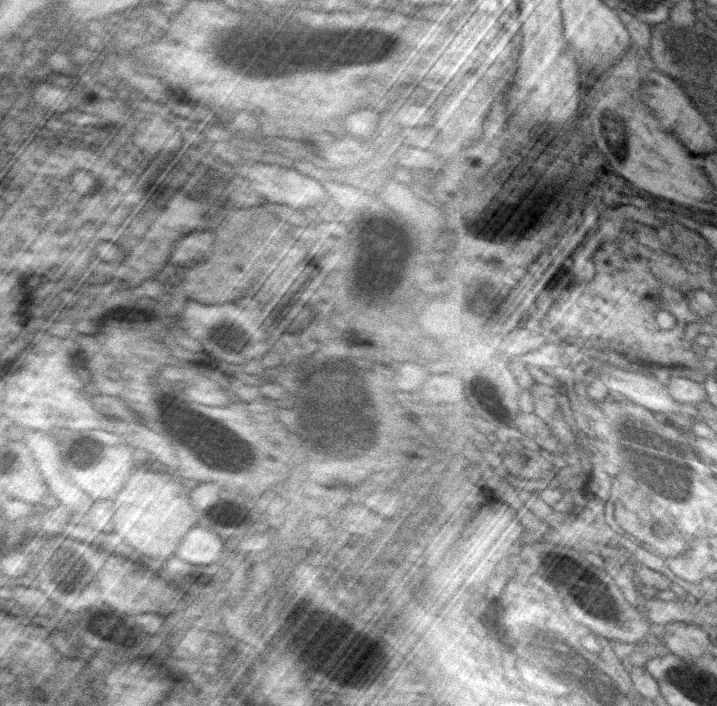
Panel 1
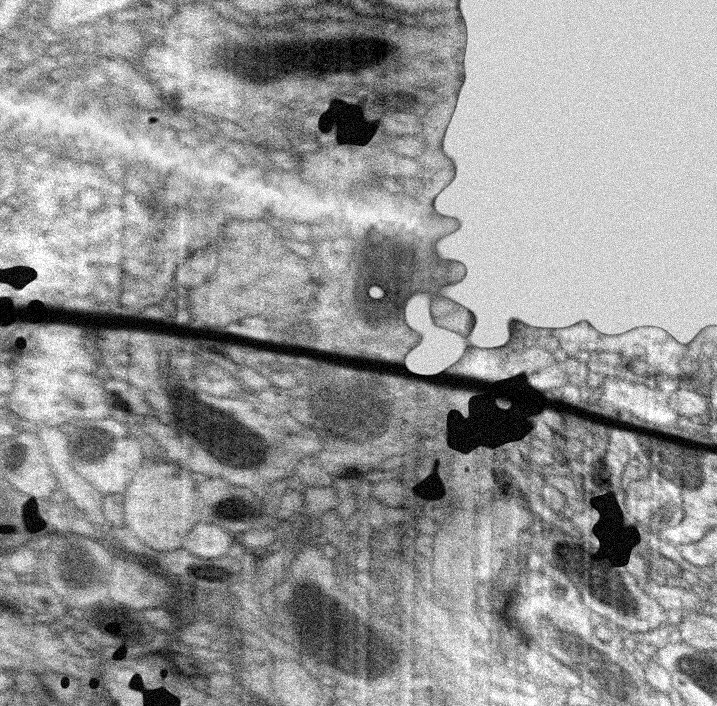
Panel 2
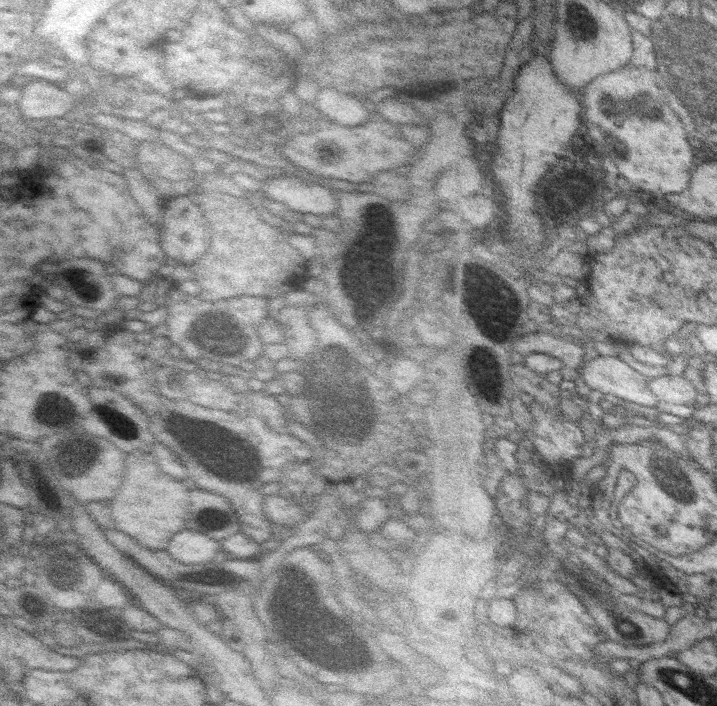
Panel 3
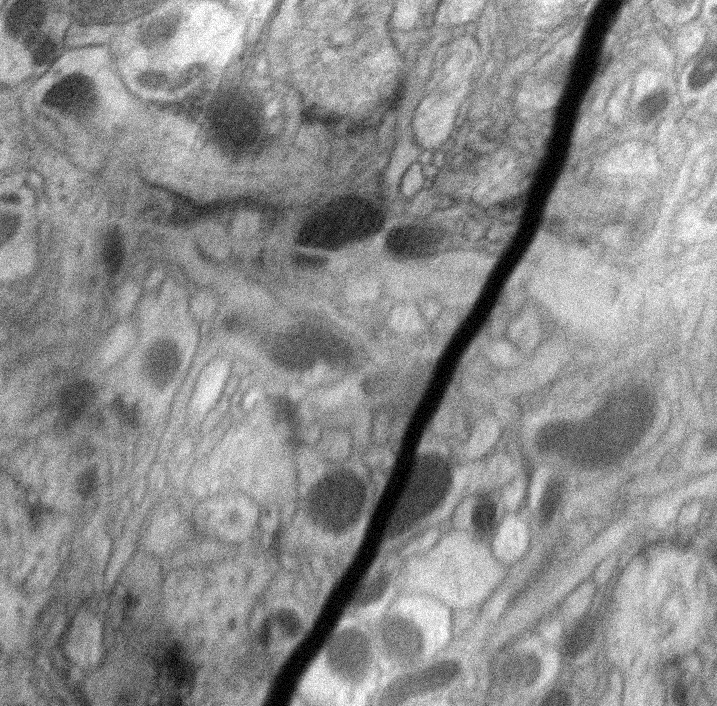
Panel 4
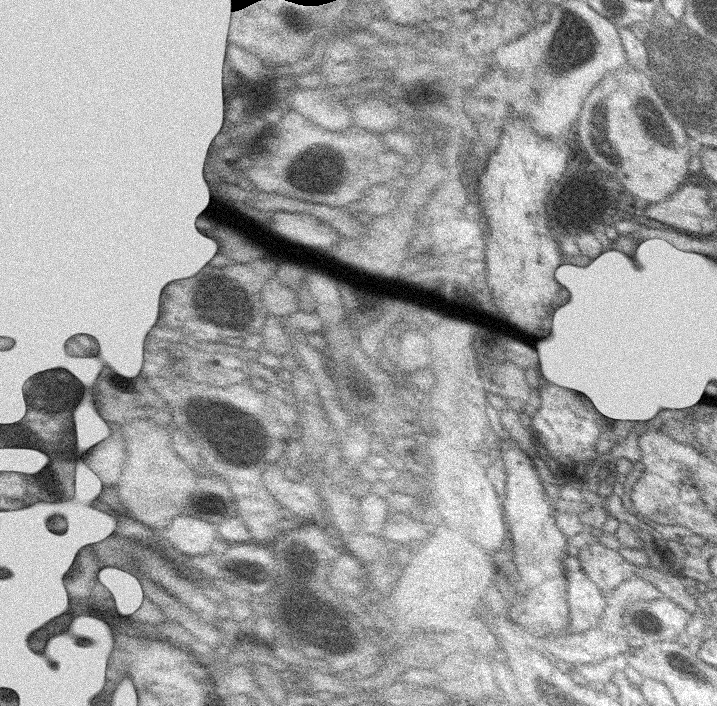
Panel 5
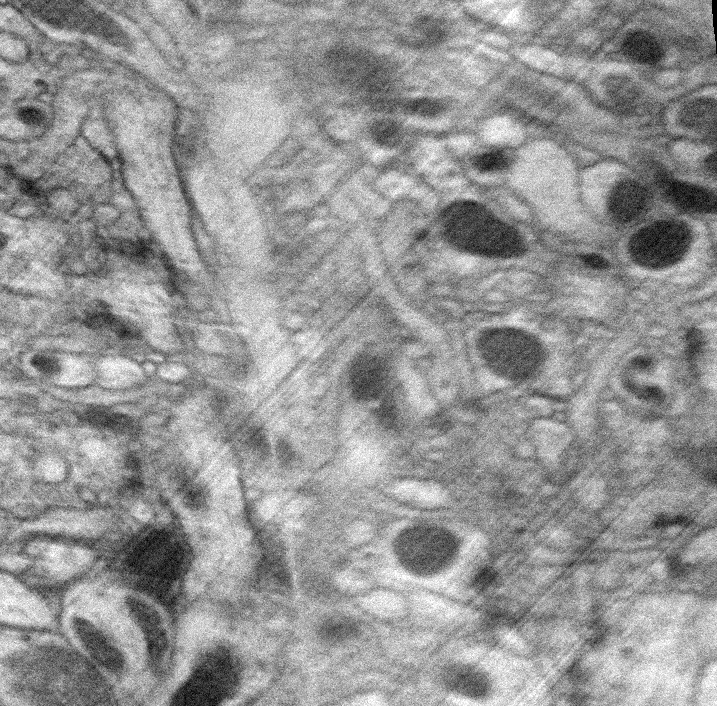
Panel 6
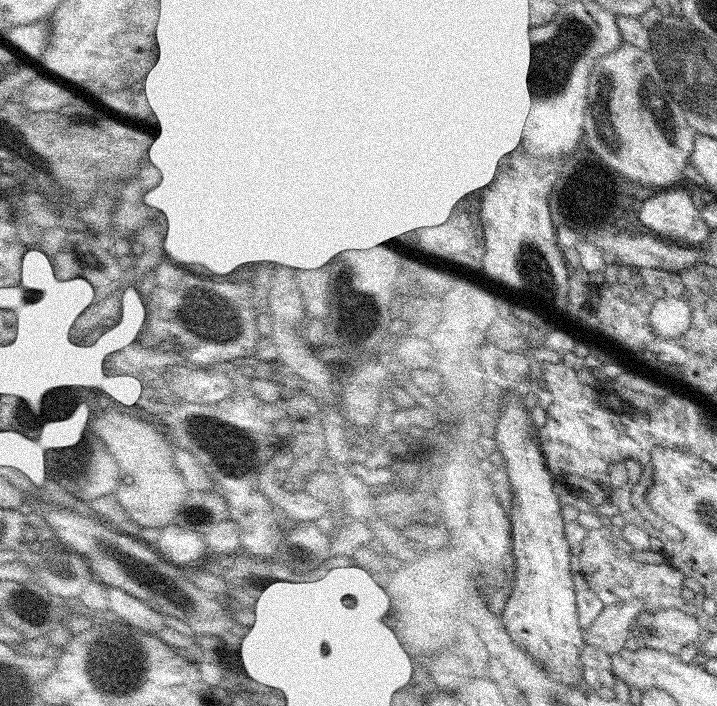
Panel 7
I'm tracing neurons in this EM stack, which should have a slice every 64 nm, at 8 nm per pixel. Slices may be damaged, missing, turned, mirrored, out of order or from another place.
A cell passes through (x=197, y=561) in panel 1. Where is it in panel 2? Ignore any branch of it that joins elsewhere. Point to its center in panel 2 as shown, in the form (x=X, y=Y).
(x=209, y=542)

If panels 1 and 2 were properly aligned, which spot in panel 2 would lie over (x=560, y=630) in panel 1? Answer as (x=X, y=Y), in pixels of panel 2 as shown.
(x=571, y=620)

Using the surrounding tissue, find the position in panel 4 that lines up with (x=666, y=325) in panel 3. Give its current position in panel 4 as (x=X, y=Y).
(x=387, y=52)

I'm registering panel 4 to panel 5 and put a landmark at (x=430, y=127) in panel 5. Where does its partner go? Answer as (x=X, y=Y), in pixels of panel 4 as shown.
(x=143, y=251)

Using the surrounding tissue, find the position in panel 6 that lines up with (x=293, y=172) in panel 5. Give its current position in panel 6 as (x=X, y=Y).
(x=447, y=545)

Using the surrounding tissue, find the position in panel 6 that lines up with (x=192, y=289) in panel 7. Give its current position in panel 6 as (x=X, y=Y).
(x=536, y=379)

